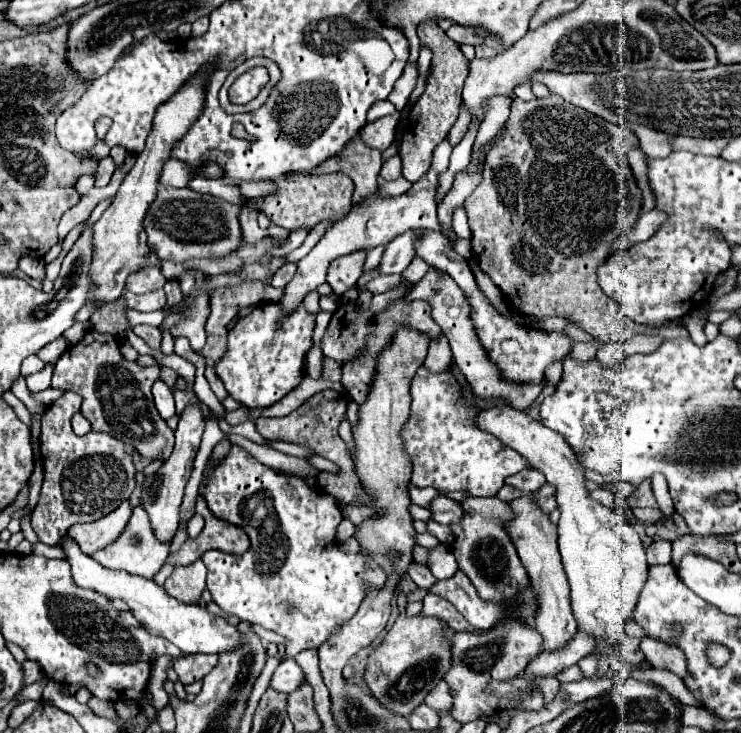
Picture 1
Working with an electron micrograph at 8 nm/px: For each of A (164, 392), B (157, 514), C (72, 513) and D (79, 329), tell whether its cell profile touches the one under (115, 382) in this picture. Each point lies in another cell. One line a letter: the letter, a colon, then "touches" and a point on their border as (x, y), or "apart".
A: touches (154, 403)
B: touches (173, 446)
C: touches (109, 435)
D: touches (81, 338)

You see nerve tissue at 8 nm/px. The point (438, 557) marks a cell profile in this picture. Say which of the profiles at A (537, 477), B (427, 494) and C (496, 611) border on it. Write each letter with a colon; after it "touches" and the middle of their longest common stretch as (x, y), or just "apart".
A: apart
B: apart
C: touches (447, 577)

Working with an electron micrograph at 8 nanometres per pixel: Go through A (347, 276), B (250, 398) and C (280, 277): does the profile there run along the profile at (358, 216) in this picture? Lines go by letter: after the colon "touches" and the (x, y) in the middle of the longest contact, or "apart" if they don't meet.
A: touches (342, 255)
B: touches (287, 313)
C: touches (292, 277)

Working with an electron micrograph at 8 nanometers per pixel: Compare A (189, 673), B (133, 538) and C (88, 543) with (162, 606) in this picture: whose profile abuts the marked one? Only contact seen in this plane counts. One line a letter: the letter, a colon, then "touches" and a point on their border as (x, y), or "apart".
A: touches (200, 652)
B: touches (120, 569)
C: touches (79, 545)

